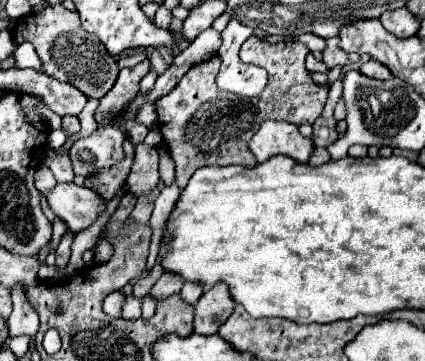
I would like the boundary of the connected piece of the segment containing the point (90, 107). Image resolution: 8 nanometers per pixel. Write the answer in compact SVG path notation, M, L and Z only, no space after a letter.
M89 98L82 112L78 115L78 119L81 125L80 131L71 136L66 143L56 150L58 154L63 154L68 150L71 145L80 138L89 136L94 130L97 129L97 124L94 120L94 114L98 107L98 100Z

